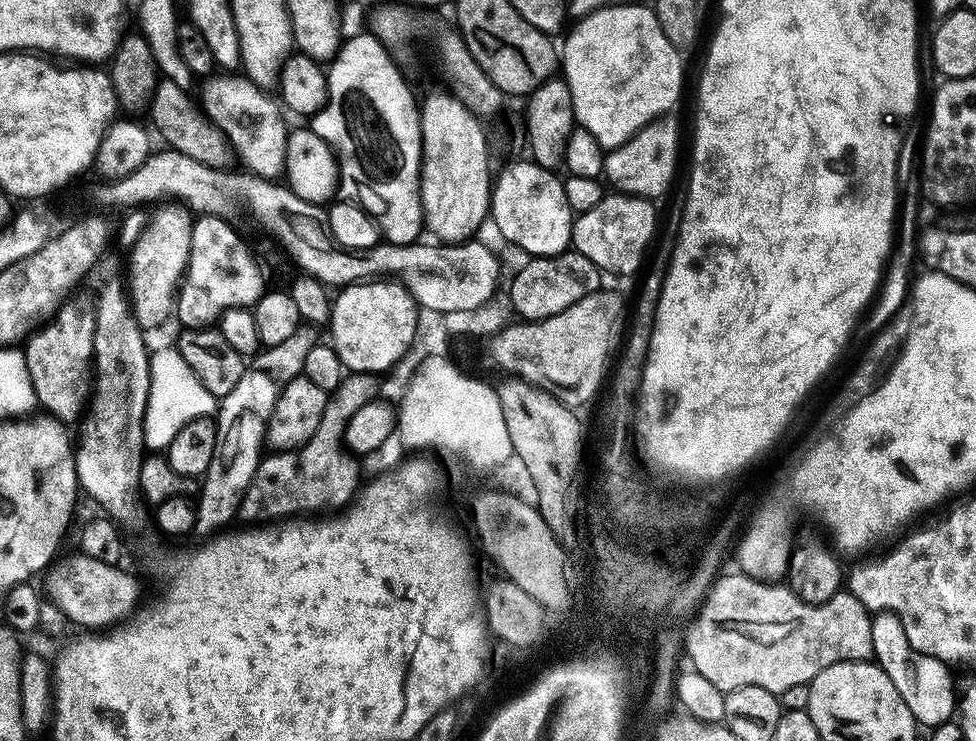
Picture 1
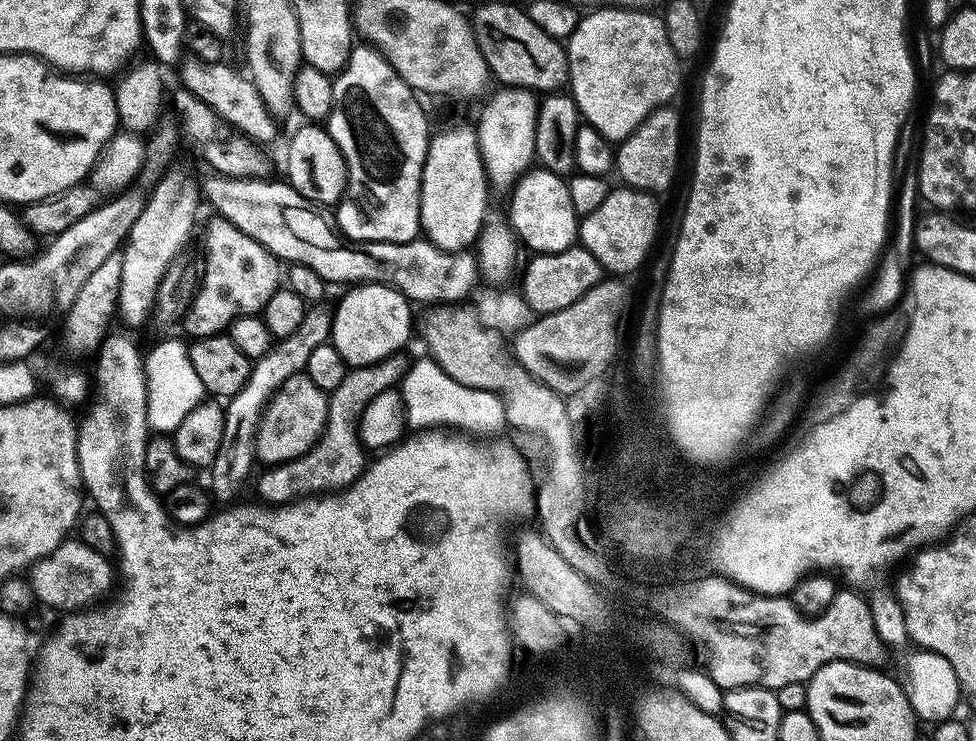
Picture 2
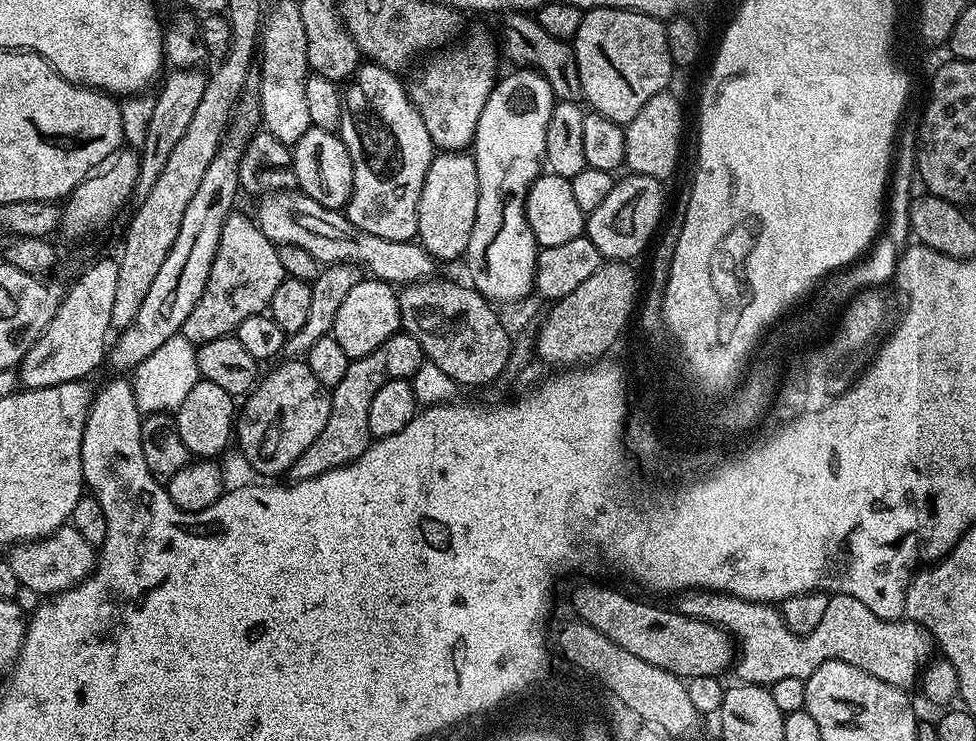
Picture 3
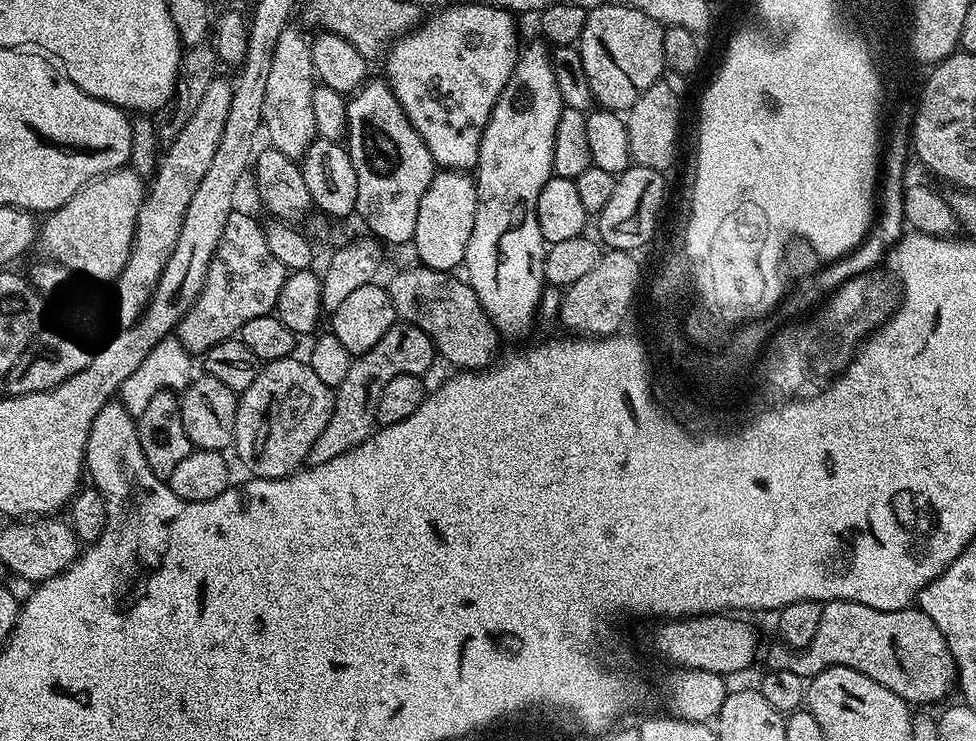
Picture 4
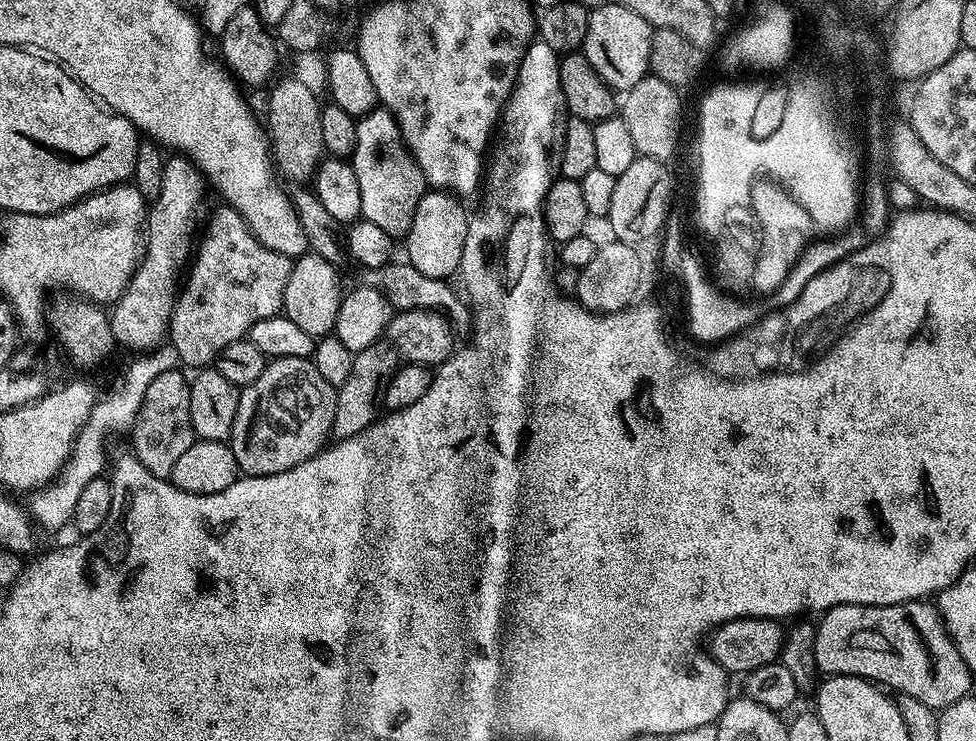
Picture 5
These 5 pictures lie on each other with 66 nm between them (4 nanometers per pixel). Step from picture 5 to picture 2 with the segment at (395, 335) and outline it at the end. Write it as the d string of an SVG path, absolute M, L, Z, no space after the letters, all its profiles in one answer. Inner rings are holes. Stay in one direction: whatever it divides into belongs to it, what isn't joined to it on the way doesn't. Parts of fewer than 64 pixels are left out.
M404 354L387 356L384 360L370 364L367 368L349 367L346 378L338 382L338 386L328 397L328 417L324 432L316 440L315 446L306 450L296 460L287 460L285 464L277 464L264 470L260 481L256 484L256 492L261 501L272 505L284 504L295 498L303 498L309 494L322 494L327 490L338 490L356 480L366 467L366 449L360 440L360 419L362 410L380 392L388 388L396 388L408 373L409 357Z

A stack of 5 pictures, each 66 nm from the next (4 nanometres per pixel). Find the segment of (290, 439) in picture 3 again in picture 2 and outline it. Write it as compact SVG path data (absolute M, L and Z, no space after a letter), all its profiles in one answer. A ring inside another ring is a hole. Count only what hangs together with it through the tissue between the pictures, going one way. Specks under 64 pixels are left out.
M306 374L290 376L264 405L260 415L260 424L256 427L255 459L264 466L285 464L287 460L296 460L306 450L316 444L316 440L324 432L328 417L329 393L324 392Z

